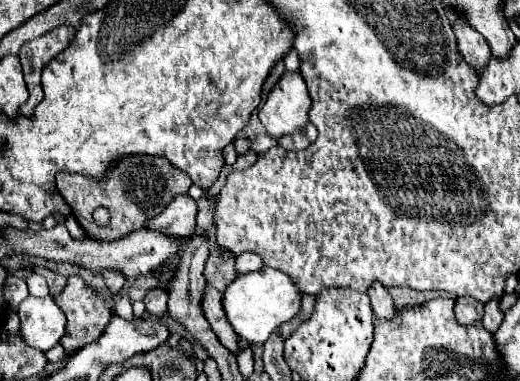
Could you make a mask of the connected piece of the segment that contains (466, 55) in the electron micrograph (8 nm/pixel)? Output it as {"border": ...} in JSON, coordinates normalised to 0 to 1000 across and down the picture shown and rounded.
{"border":[[[890,47],[867,52],[867,73],[875,84],[879,126],[883,126],[883,142],[890,147],[890,157],[913,184],[933,173],[933,163],[940,163],[940,152],[944,152],[944,131],[940,131],[940,115],[933,110],[933,100],[925,89],[917,89],[917,79],[910,79]]]}

